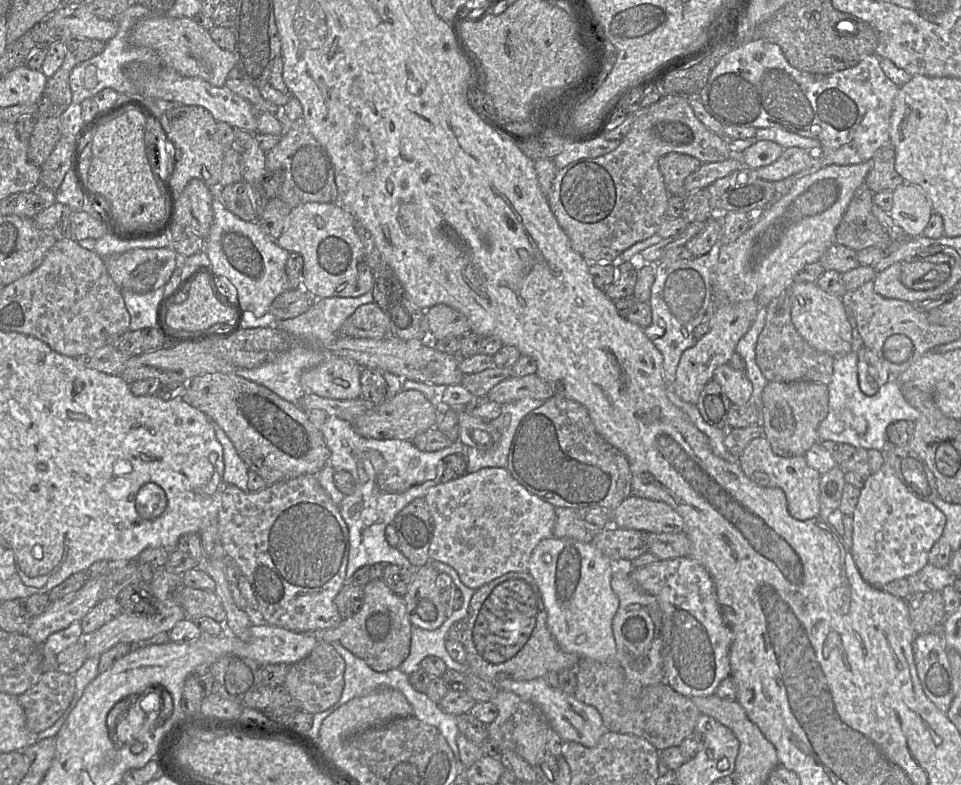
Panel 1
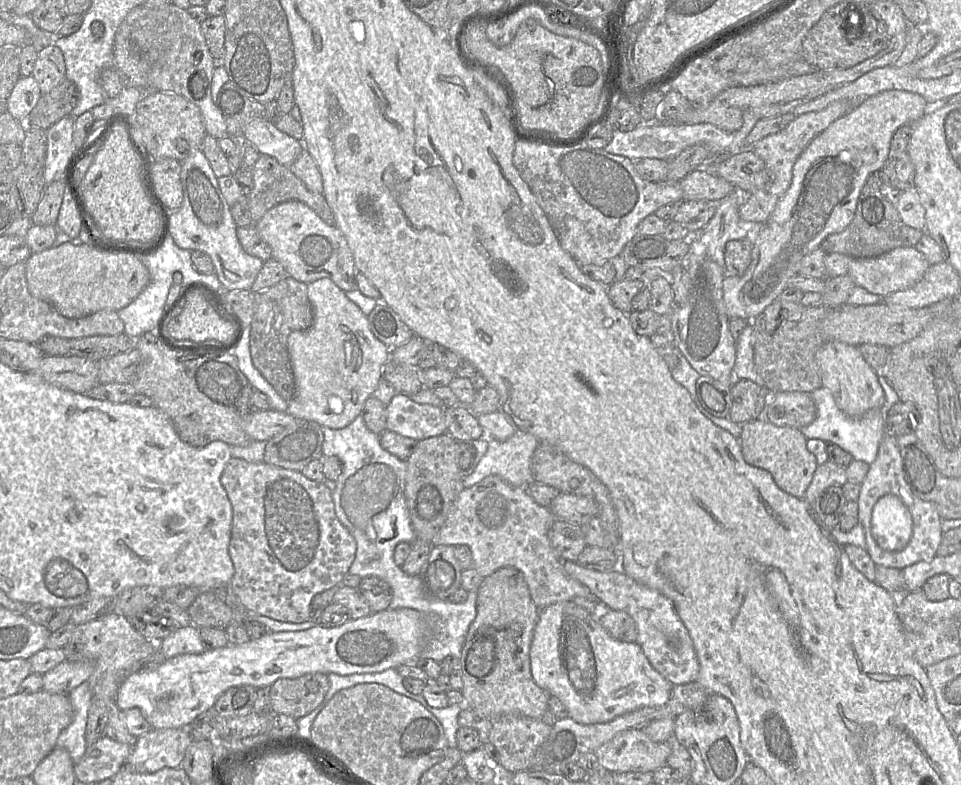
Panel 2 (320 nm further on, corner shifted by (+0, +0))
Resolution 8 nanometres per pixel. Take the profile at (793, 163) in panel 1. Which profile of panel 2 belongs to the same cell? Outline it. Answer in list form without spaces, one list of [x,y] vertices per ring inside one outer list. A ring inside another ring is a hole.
[[[703,170],[692,171],[679,183],[683,200],[721,201],[736,190],[730,182]]]

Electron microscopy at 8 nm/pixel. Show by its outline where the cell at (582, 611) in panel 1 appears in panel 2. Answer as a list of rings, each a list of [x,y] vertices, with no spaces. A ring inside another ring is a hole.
[[[574,601],[559,602],[547,606],[539,611],[538,621],[536,623],[533,638],[530,646],[530,667],[534,682],[542,689],[548,691],[551,696],[557,697],[565,706],[568,717],[580,724],[606,723],[614,718],[632,712],[643,707],[661,706],[665,704],[671,694],[674,686],[658,673],[650,664],[644,655],[641,647],[636,642],[622,642],[612,636],[602,627],[598,621],[598,613],[593,613],[583,607],[578,606]]]

